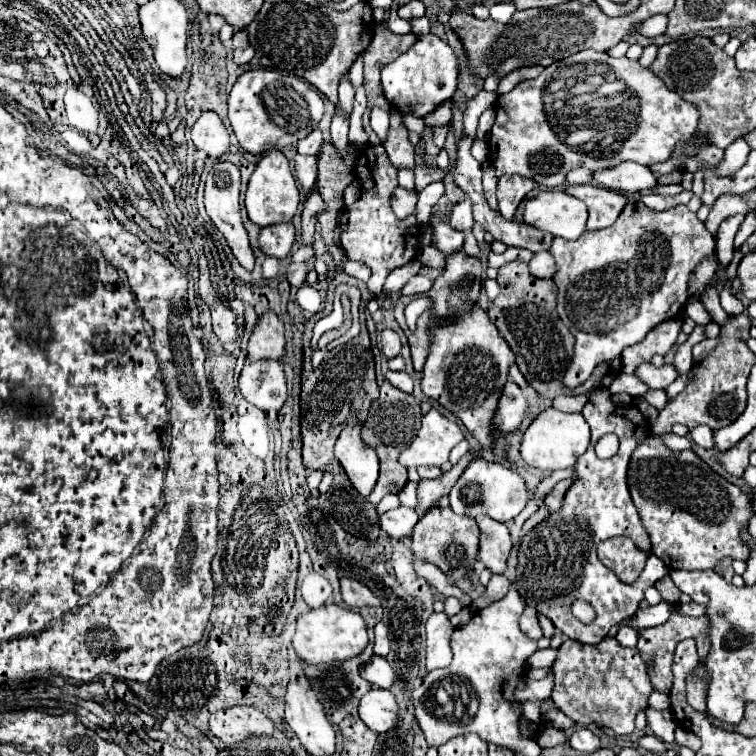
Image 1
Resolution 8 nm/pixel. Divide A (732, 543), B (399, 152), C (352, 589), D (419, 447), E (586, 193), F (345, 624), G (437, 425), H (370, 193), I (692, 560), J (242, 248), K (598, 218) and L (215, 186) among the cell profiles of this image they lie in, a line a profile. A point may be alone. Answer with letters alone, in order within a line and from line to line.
A I
B
C
D G
E K
F
H
J L

